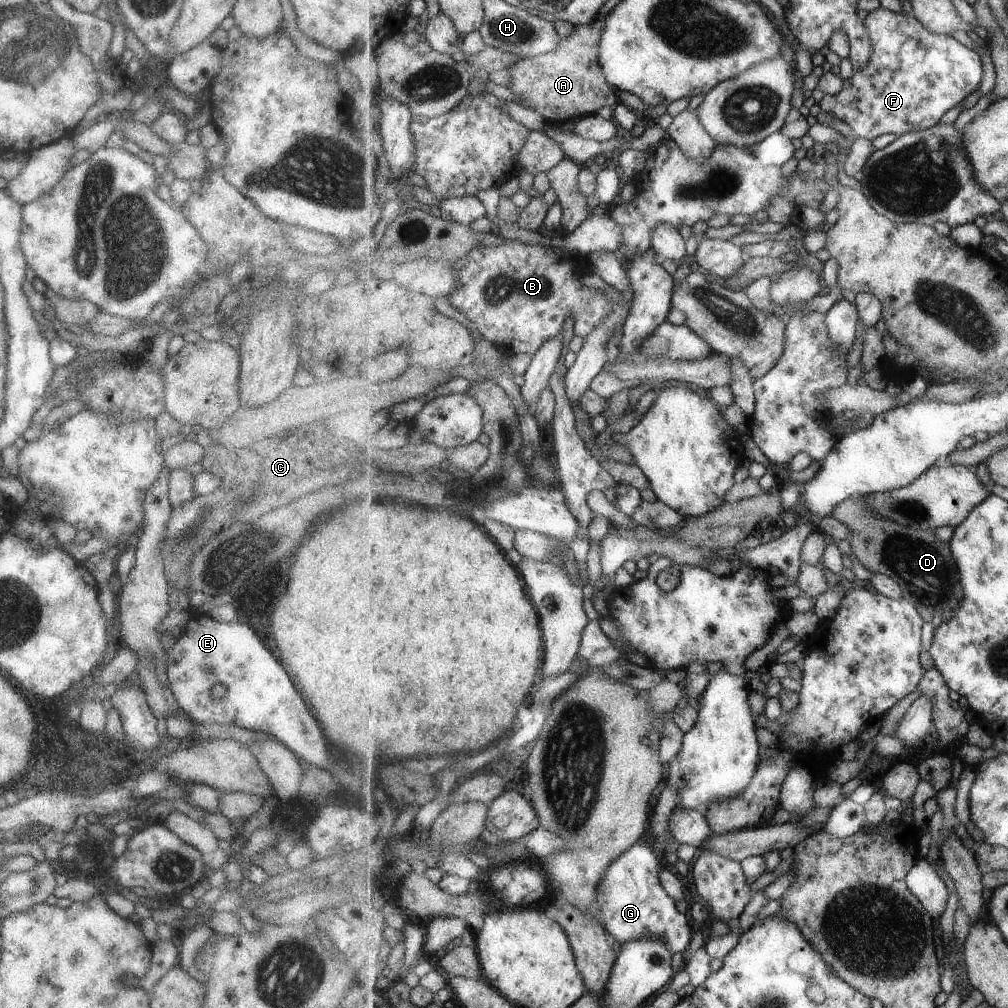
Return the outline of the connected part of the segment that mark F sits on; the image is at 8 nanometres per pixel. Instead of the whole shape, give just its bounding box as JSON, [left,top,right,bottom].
[819,6,983,140]

